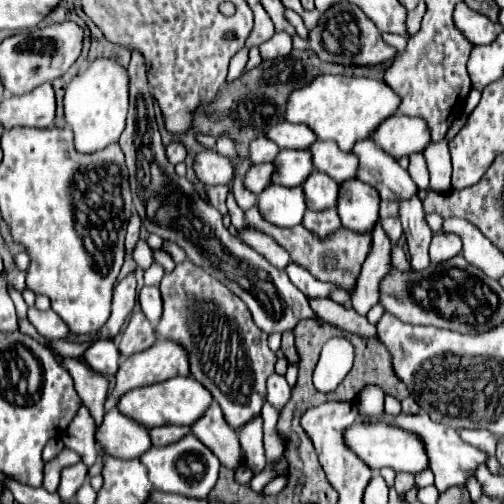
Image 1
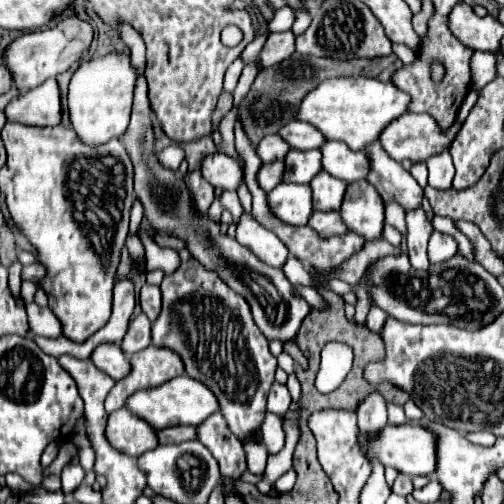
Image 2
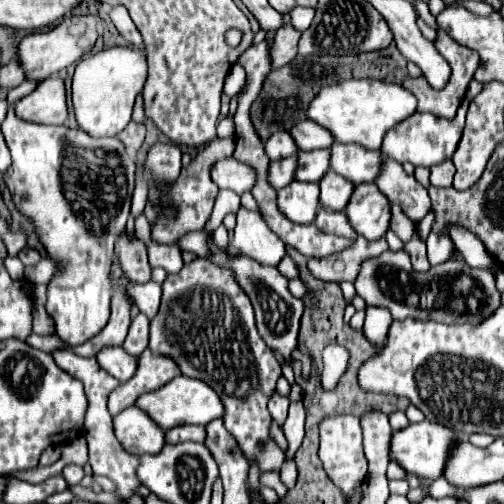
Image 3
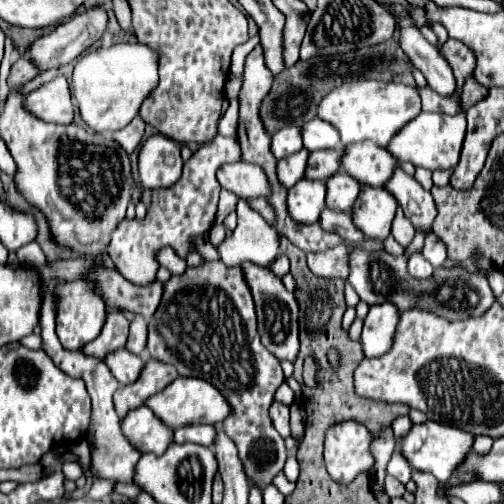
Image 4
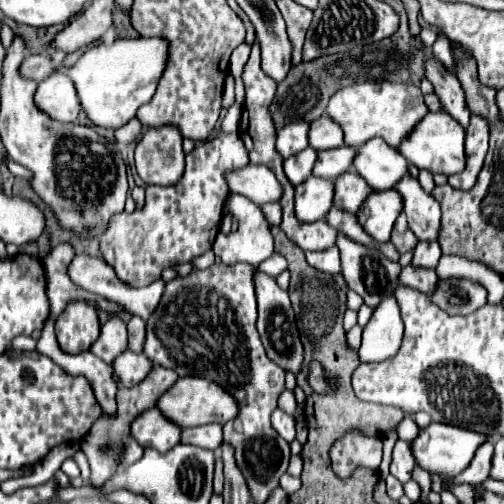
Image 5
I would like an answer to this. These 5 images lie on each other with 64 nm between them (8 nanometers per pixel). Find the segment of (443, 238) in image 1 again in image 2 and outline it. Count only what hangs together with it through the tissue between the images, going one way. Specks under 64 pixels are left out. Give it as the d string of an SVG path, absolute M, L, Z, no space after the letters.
M432 232L432 238L428 240L428 258L430 264L442 262L442 260L450 260L454 254L458 252L456 240L448 234L440 234L440 232Z

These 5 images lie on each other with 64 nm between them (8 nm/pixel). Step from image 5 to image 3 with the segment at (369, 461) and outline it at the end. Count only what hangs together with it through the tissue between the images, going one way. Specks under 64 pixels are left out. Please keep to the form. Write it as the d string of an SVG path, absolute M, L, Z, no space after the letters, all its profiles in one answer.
M332 416L320 424L320 460L332 482L346 494L352 496L358 482L368 474L368 460L364 460L360 418L356 416Z

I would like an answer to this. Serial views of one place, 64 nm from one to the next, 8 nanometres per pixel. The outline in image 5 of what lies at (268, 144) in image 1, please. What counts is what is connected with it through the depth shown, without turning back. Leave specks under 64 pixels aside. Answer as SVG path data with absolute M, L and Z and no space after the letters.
M288 124L284 126L282 130L278 130L278 142L276 142L276 148L278 152L288 158L296 152L302 152L304 148L308 148L308 128L310 124Z

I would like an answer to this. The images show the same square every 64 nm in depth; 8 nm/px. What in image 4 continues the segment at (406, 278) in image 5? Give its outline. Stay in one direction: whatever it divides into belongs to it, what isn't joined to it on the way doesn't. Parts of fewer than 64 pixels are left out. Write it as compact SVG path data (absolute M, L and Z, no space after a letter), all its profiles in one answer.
M416 252L410 260L408 260L408 274L416 280L428 280L428 276L432 276L434 268L422 258L420 252Z

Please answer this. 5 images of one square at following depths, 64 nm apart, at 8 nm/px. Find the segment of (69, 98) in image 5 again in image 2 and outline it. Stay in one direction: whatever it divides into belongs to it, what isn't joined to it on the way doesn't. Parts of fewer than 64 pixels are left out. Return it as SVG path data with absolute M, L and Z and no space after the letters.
M56 78L14 98L6 106L6 118L28 126L58 126L62 120L62 104Z

